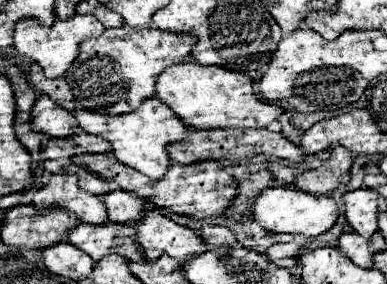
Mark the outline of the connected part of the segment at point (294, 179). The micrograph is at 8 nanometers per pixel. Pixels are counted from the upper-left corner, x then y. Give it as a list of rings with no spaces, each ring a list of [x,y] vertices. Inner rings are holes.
[[[333,146],[329,150],[331,158],[327,158],[319,168],[307,170],[307,172],[293,172],[289,168],[283,168],[275,162],[267,166],[267,170],[277,176],[277,184],[287,184],[293,188],[299,188],[309,194],[329,194],[339,184],[345,184],[349,180],[349,168],[353,164],[353,154],[345,150],[343,146]]]

